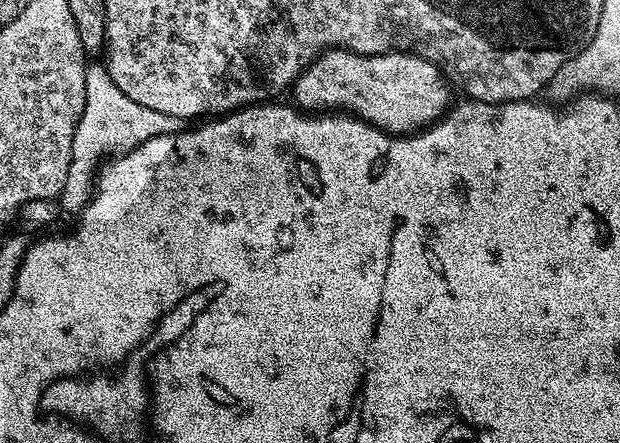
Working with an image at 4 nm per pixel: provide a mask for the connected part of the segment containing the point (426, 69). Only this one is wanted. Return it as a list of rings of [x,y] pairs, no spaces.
[[[347,48],[325,50],[296,77],[295,103],[304,110],[343,110],[393,134],[411,134],[436,123],[450,107],[450,81],[439,66],[410,52],[363,56]]]

